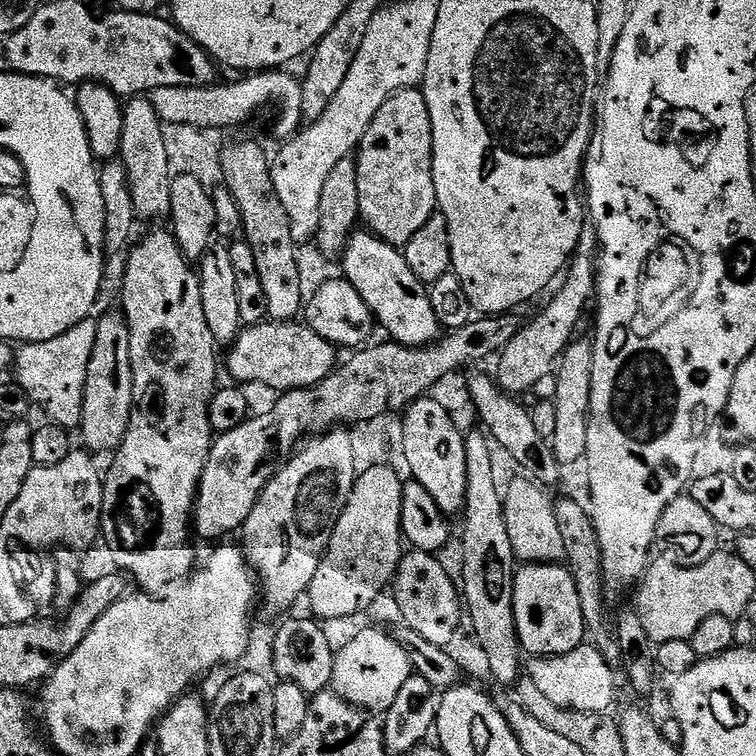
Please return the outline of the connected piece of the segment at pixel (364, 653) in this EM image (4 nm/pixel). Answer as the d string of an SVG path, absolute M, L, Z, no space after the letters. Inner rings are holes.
M364 628L357 636L350 637L341 648L339 645L330 688L355 708L383 714L394 706L394 698L398 698L398 690L402 690L402 682L406 682L408 675L408 655L396 641L395 635L388 633L387 636L376 628Z

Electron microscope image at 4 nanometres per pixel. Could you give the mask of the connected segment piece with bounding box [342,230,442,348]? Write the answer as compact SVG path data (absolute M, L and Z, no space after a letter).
M357 230L344 247L343 260L343 279L348 280L358 294L362 294L362 302L370 306L375 323L379 327L381 324L395 343L405 344L407 348L423 348L425 344L433 344L440 339L442 329L438 318L434 318L428 288L414 278L414 270L406 266L404 253L397 245L379 240L367 230Z

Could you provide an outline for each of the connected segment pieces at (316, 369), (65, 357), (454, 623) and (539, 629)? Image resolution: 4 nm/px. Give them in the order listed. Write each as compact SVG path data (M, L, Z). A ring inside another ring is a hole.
M265 322L245 327L231 345L228 372L241 385L265 384L276 394L323 384L337 367L338 349L304 322Z
M89 318L78 322L66 334L50 338L46 342L25 343L15 353L15 383L26 392L31 403L45 412L49 421L63 428L76 430L82 418L82 402L86 386L86 370L90 366L90 354L94 354L94 337L98 335L96 320Z
M405 551L400 557L396 571L396 608L407 627L414 629L426 642L439 648L448 648L451 640L460 632L462 620L462 596L458 584L448 577L448 572L439 564L437 557L430 552Z
M560 562L517 567L514 578L514 618L520 647L532 658L570 654L570 650L586 640L582 606L578 603L578 586L574 586L574 578Z

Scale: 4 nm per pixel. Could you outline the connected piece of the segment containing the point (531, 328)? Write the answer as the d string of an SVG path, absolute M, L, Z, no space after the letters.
M584 250L577 251L566 269L566 275L559 281L560 289L553 294L552 301L529 324L527 321L521 326L518 334L514 334L514 338L510 338L504 351L499 353L501 365L498 366L498 372L495 375L495 379L505 392L509 394L530 392L541 377L554 372L560 355L577 335L576 327L579 326L580 319L584 316L584 307L587 304L589 307L593 299L596 291L597 271L598 264L593 253L591 256Z

